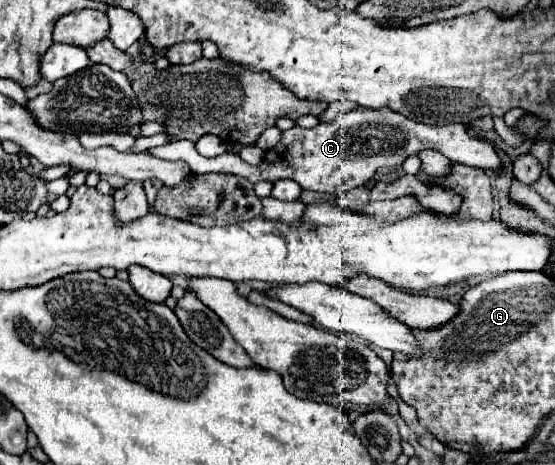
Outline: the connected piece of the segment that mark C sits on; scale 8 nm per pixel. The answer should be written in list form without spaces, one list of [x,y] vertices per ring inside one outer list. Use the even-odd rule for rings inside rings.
[[[356,108],[352,112],[340,114],[334,122],[320,122],[316,128],[310,128],[310,130],[294,126],[282,132],[280,142],[266,152],[262,164],[258,166],[250,166],[242,162],[242,158],[234,152],[224,152],[216,158],[204,158],[196,152],[190,140],[170,142],[170,144],[152,148],[148,152],[164,160],[184,160],[194,174],[226,172],[226,174],[242,176],[250,180],[252,184],[262,180],[276,182],[276,180],[290,178],[298,182],[302,190],[340,194],[340,192],[348,192],[352,188],[364,186],[372,178],[372,174],[376,174],[380,168],[392,170],[400,166],[408,156],[414,156],[426,148],[442,152],[446,158],[450,158],[456,164],[492,170],[494,174],[504,172],[504,166],[500,164],[500,158],[496,150],[492,148],[492,144],[482,138],[468,136],[466,126],[462,124],[428,126],[428,124],[414,122],[390,108],[380,108],[380,110]]]

